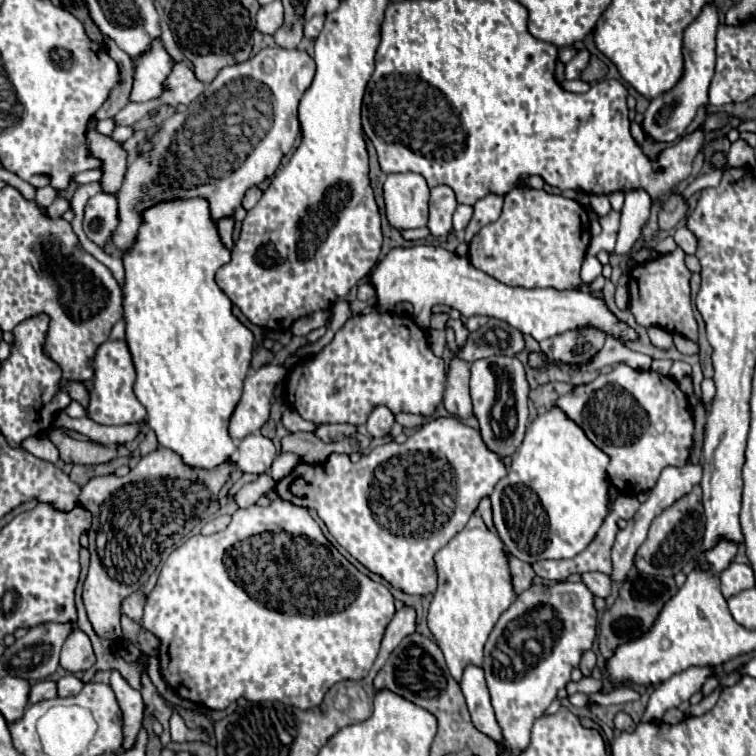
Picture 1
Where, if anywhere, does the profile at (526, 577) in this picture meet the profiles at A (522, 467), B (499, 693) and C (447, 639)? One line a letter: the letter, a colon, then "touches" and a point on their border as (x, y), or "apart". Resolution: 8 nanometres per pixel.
A: touches (520, 559)
B: touches (525, 590)
C: touches (510, 576)

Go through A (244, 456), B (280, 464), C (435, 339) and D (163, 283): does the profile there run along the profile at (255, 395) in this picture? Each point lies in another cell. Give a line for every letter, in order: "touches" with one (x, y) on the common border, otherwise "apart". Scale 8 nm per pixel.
A: touches (248, 434)
B: apart
C: apart
D: touches (234, 409)

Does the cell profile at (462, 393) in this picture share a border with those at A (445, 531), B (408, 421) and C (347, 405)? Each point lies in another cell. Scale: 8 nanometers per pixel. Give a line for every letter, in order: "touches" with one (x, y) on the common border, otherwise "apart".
A: touches (455, 417)
B: apart
C: touches (445, 385)

